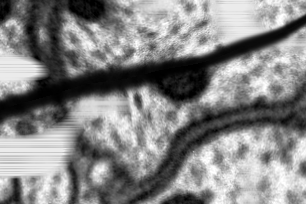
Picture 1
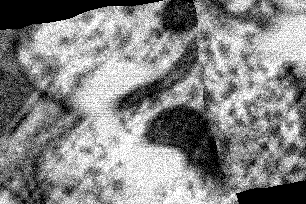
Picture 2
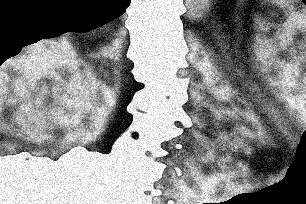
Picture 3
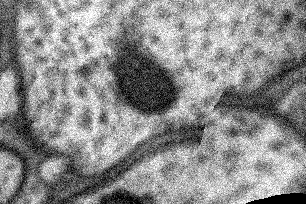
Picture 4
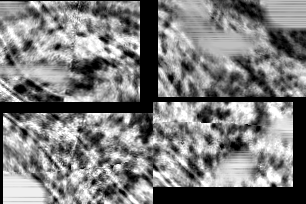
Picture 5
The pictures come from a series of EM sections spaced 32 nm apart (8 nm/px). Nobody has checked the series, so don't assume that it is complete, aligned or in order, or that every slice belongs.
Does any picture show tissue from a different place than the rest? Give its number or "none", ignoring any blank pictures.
5

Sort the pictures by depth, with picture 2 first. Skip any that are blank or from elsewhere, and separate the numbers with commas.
2, 4, 1, 3

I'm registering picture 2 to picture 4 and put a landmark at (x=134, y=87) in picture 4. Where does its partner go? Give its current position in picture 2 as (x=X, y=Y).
(x=192, y=126)

